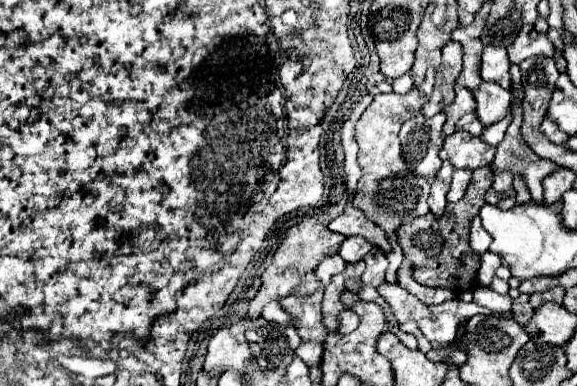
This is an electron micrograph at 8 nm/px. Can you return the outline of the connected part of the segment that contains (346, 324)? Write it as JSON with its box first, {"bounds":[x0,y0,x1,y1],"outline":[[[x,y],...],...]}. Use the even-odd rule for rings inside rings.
{"bounds":[339,309,359,333],"outline":[[[345,309],[339,317],[339,329],[343,329],[343,333],[349,333],[357,329],[357,325],[359,325],[359,317],[351,309]]]}

